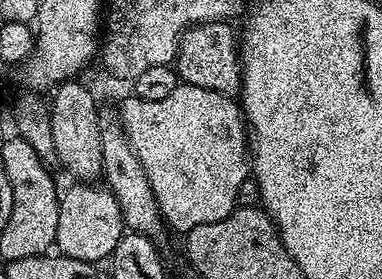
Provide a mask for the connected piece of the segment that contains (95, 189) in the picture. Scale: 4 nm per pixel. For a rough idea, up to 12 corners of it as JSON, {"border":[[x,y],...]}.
{"border":[[79,180],[59,200],[55,246],[102,263],[123,239],[106,185]]}

